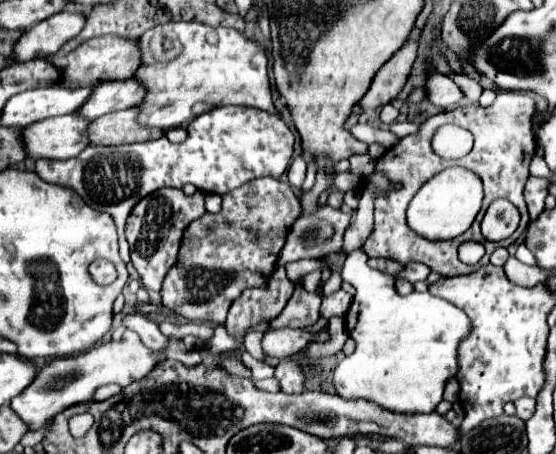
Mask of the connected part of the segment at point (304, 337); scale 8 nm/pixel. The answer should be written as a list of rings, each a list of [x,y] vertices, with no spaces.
[[[282,327],[282,329],[270,329],[270,331],[266,331],[266,335],[262,339],[262,347],[264,347],[266,355],[270,355],[270,357],[288,359],[288,357],[300,353],[310,343],[314,343],[314,341],[324,343],[328,339],[330,339],[328,327],[320,329],[320,331],[286,329],[286,327]]]

